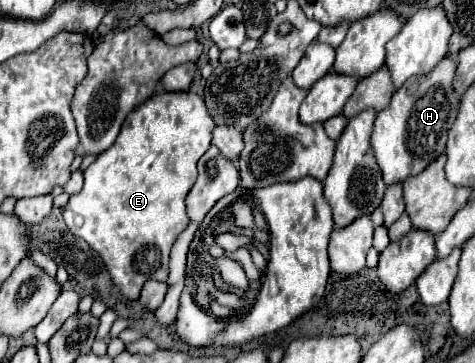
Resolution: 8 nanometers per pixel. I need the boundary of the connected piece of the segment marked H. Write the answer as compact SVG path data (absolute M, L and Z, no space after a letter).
M450 56L444 58L434 72L422 78L412 78L410 84L406 82L402 90L396 90L390 106L376 116L370 144L386 184L398 184L420 174L444 152L448 130L458 114L458 96L452 88L454 70L456 62Z

